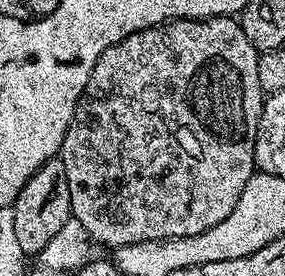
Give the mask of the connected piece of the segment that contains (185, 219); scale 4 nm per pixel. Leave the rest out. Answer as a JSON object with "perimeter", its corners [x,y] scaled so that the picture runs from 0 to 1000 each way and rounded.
{"perimeter":[[[716,58],[709,69],[593,72],[579,87],[540,87],[530,101],[502,101],[491,116],[453,123],[425,152],[382,167],[361,185],[354,210],[340,210],[340,239],[326,239],[326,268],[312,268],[312,297],[256,399],[256,428],[242,442],[242,471],[228,486],[214,540],[214,572],[228,587],[228,645],[242,659],[242,717],[263,710],[263,743],[249,750],[249,775],[256,783],[277,768],[277,779],[256,793],[284,804],[284,819],[298,819],[298,833],[319,826],[319,837],[309,841],[312,851],[333,841],[330,855],[319,859],[323,870],[347,855],[344,870],[333,873],[337,888],[379,888],[379,902],[400,906],[442,884],[477,884],[498,870],[579,873],[618,870],[639,855],[688,855],[747,819],[761,819],[761,804],[789,804],[789,790],[804,790],[804,775],[818,775],[818,746],[832,746],[832,717],[846,717],[846,688],[860,688],[874,645],[891,638],[902,620],[895,601],[895,518],[902,514],[909,431],[923,409],[930,359],[916,283],[909,279],[909,196],[912,178],[898,174],[891,152],[874,141],[867,112],[856,109],[849,83],[825,58]]]}

